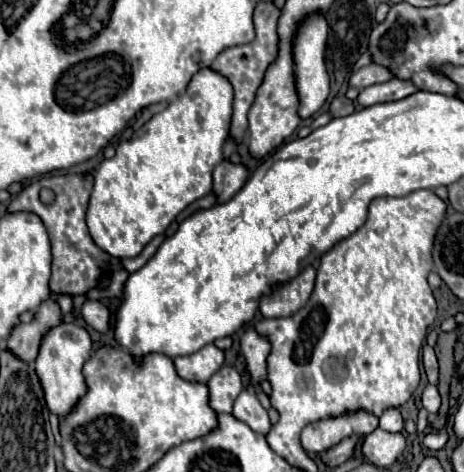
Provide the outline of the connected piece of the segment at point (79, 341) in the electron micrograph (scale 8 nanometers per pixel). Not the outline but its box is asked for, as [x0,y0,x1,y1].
[35,321,91,417]

